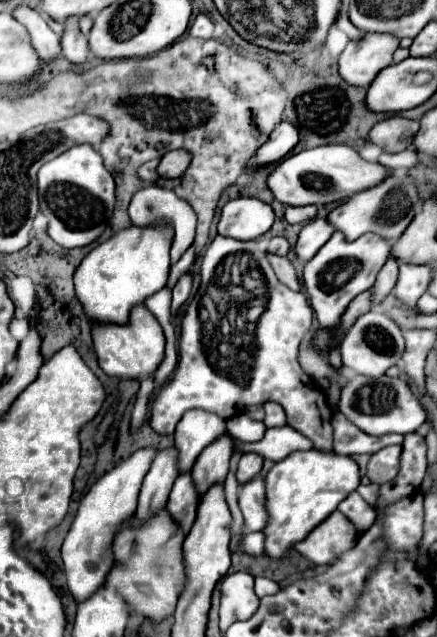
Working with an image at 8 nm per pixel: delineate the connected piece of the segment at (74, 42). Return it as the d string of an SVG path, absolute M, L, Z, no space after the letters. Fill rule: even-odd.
M78 18L64 22L66 32L62 36L62 56L72 64L84 64L88 58L88 40L78 30Z

